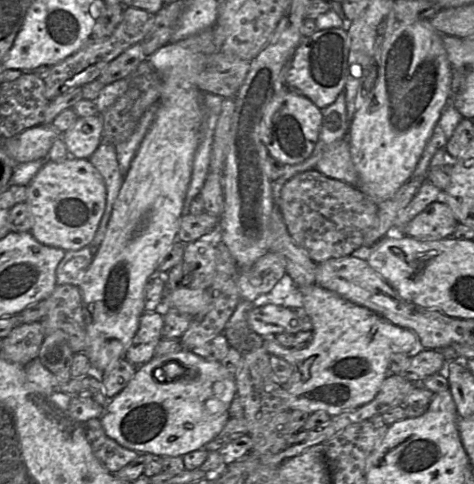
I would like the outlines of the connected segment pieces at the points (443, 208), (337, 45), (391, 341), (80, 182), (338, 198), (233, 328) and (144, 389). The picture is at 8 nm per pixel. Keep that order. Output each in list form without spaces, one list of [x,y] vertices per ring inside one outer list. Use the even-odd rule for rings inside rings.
[[[437,200],[417,214],[403,233],[423,242],[437,241],[453,236],[458,224],[450,207]]]
[[[343,28],[317,30],[303,37],[291,58],[286,75],[288,88],[306,96],[319,109],[329,106],[344,91],[348,79],[349,52],[350,37]]]
[[[317,284],[298,289],[303,296],[303,308],[312,324],[310,344],[304,349],[283,347],[274,339],[275,335],[263,336],[265,338],[264,348],[267,352],[286,360],[293,368],[289,380],[282,384],[287,393],[287,404],[290,410],[299,409],[308,414],[325,411],[332,417],[370,402],[377,394],[385,377],[390,373],[391,355],[394,353],[409,354],[419,340],[417,335]]]
[[[89,159],[46,160],[27,186],[25,202],[33,219],[30,232],[41,244],[65,251],[88,247],[104,214],[106,198],[104,180]]]
[[[316,169],[294,175],[281,190],[280,212],[293,242],[316,263],[331,258],[352,255],[363,246],[366,233],[372,228],[378,205],[366,197],[357,187],[326,177]]]
[[[241,299],[229,318],[223,334],[227,338],[230,347],[234,347],[243,353],[254,347],[251,332],[247,323],[247,314],[254,307],[248,300]]]
[[[180,348],[161,356],[153,356],[147,363],[138,366],[126,387],[109,400],[100,421],[108,437],[139,454],[183,456],[203,448],[221,432],[230,418],[229,407],[235,396],[235,375],[230,373],[220,361],[209,361],[192,350]],[[169,361],[177,361],[181,367],[191,366],[184,369],[189,371],[187,373],[192,373],[192,377],[182,376],[179,370],[177,374],[165,377],[166,381],[158,381],[154,377],[154,370],[162,368]]]

